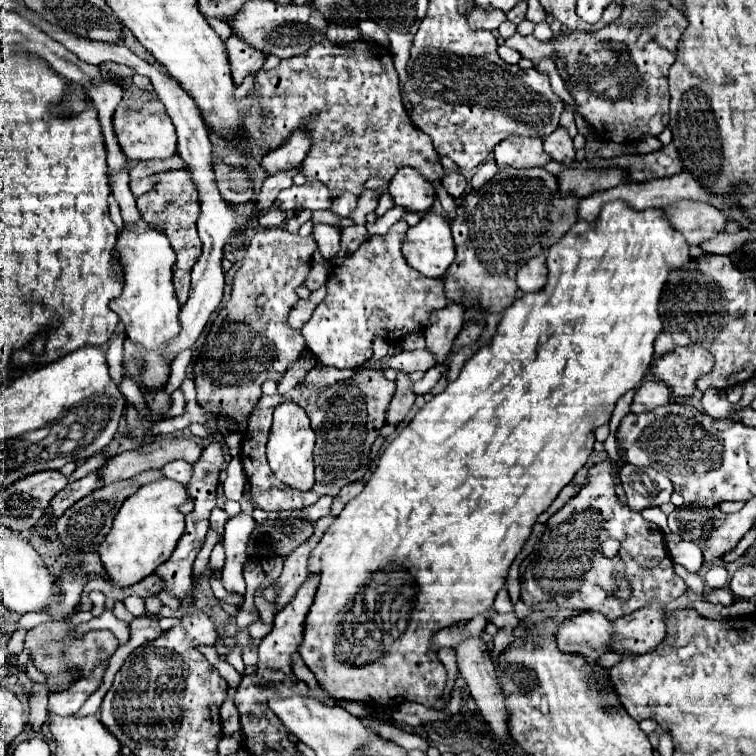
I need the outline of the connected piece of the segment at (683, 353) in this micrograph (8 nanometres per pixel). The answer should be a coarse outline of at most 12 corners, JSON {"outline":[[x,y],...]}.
{"outline":[[703,346],[677,348],[653,362],[673,390],[691,396],[695,380],[713,368]]}

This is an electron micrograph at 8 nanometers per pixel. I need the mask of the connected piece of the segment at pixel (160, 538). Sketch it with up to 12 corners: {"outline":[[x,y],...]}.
{"outline":[[181,482],[123,502],[99,546],[115,586],[137,584],[185,532]]}

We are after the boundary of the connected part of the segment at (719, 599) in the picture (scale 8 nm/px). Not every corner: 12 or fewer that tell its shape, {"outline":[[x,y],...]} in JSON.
{"outline":[[727,588],[709,590],[707,602],[729,606],[733,594]]}

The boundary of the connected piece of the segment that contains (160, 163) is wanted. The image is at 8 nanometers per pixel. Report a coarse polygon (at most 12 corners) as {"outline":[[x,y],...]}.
{"outline":[[179,154],[171,160],[145,160],[131,168],[131,178],[145,178],[155,172],[187,168]]}

